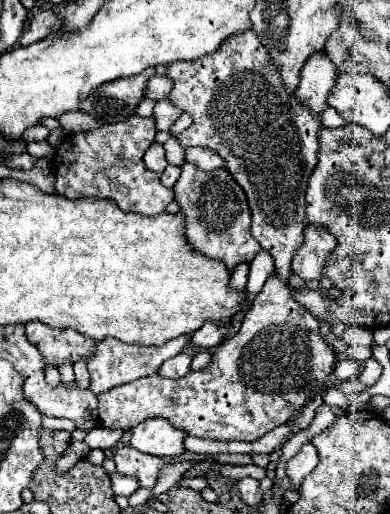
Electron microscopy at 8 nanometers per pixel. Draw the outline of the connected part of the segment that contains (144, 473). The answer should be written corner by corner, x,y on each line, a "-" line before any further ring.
123,446
115,452
115,464
117,464
117,472
137,476
143,488
153,490
157,482
157,474
165,462
159,456
143,454
131,446

